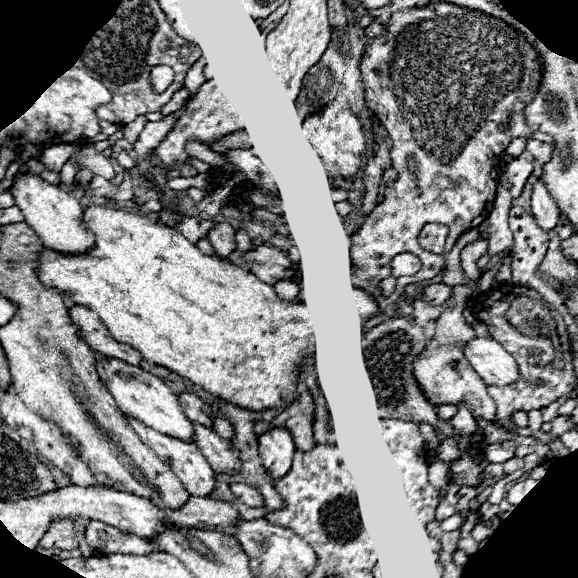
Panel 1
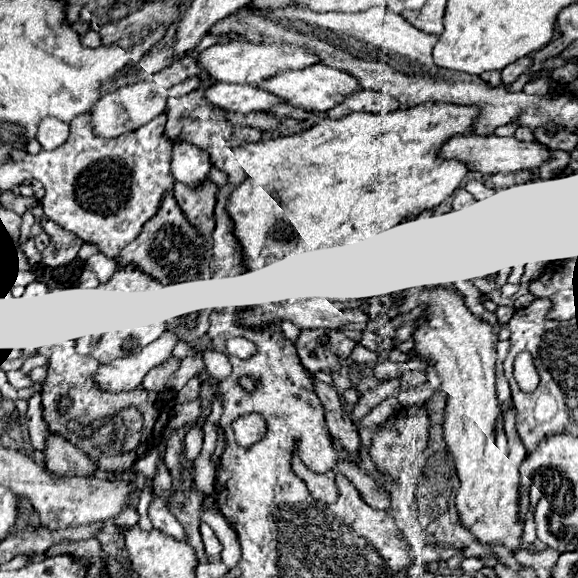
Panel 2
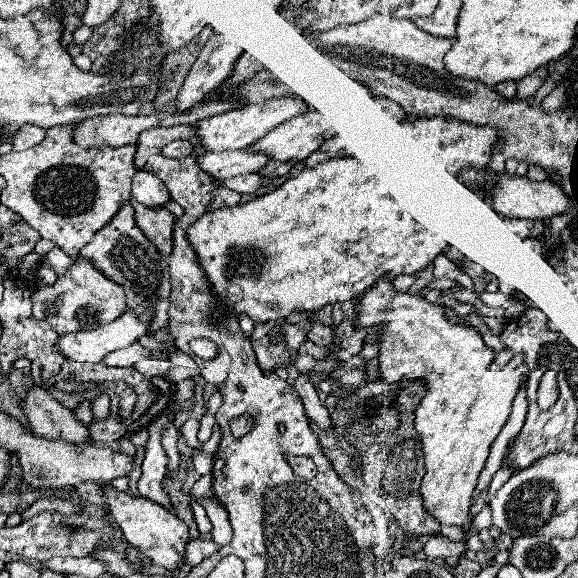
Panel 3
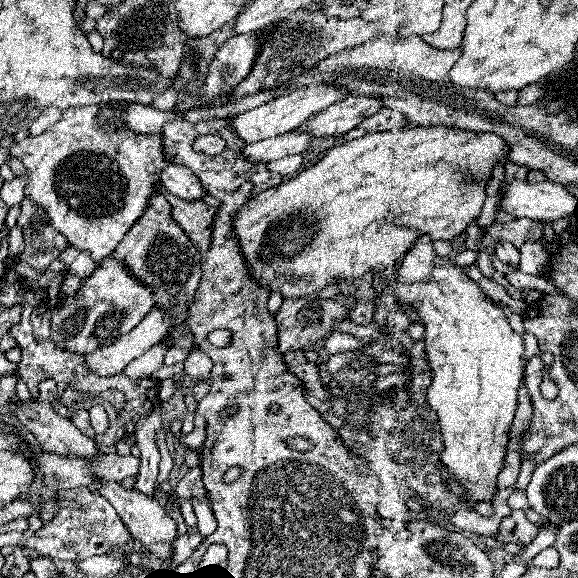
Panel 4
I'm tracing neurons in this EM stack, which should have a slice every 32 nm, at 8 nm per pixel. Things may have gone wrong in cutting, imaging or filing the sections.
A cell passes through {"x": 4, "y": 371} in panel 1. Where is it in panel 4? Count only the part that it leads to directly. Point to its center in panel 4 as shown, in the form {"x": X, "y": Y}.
{"x": 452, "y": 34}

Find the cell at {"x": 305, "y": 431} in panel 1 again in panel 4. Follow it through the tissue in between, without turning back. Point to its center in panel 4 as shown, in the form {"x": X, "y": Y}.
{"x": 197, "y": 219}

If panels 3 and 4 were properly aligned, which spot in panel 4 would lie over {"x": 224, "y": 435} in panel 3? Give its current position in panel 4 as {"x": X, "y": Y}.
{"x": 207, "y": 426}

